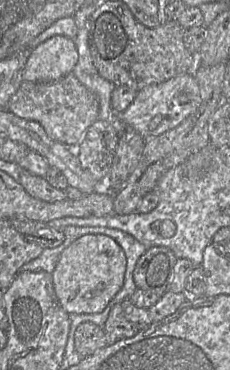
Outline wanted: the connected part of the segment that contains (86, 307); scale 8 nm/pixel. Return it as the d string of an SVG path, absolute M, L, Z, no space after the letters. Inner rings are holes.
M87 234L61 253L51 274L56 297L68 314L96 314L121 290L125 271L125 253L114 239L103 234Z

